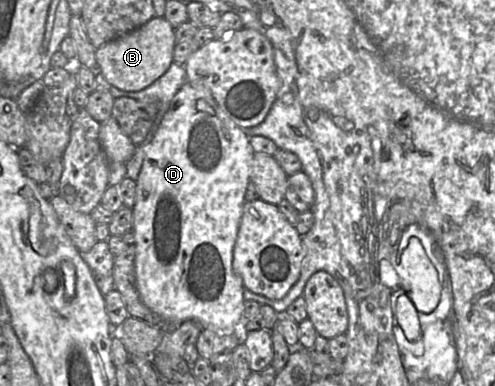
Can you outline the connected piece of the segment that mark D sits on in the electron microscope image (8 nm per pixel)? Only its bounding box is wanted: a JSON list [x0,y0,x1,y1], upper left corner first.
[133,81,255,332]

